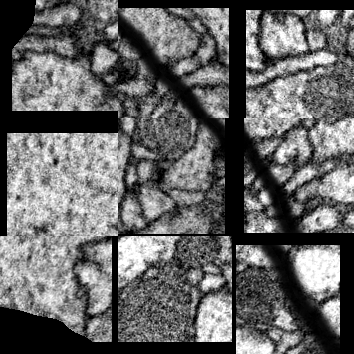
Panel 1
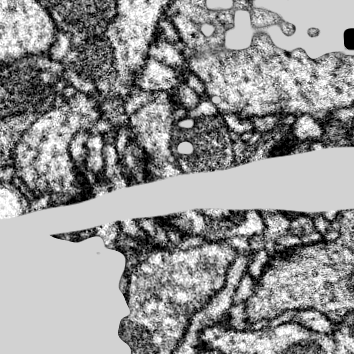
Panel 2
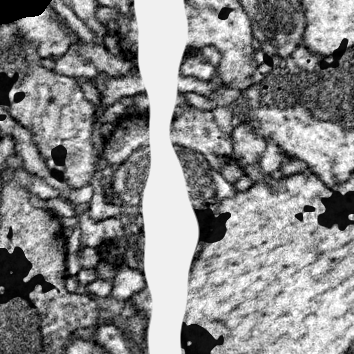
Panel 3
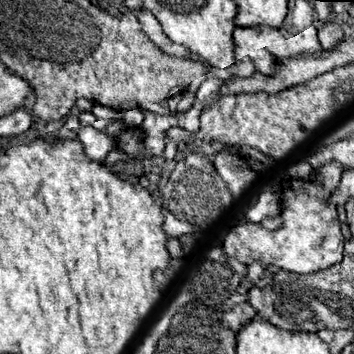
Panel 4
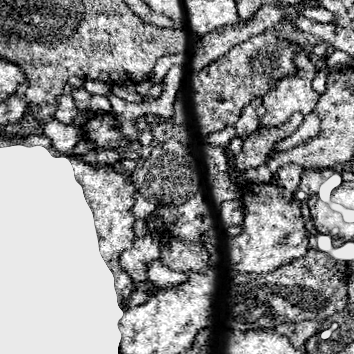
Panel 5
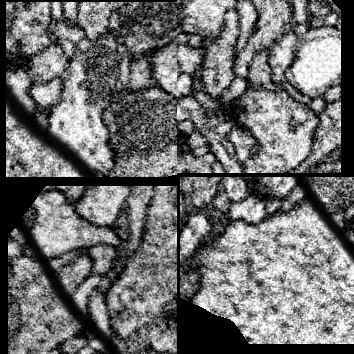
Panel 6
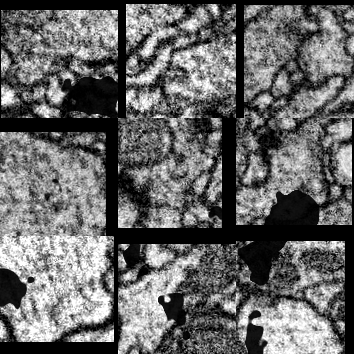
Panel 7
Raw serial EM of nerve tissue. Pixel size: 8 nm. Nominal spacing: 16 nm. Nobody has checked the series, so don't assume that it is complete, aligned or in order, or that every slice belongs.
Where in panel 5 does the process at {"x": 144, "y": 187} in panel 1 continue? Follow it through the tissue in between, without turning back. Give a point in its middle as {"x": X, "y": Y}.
{"x": 182, "y": 257}

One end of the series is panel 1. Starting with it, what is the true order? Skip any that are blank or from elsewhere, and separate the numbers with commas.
1, 2, 3, 4, 5, 6, 7

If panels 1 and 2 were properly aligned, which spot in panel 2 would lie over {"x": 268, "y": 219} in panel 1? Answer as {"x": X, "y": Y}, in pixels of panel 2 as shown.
{"x": 79, "y": 127}

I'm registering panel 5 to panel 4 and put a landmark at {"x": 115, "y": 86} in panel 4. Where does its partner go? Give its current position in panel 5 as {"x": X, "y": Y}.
{"x": 102, "y": 59}

